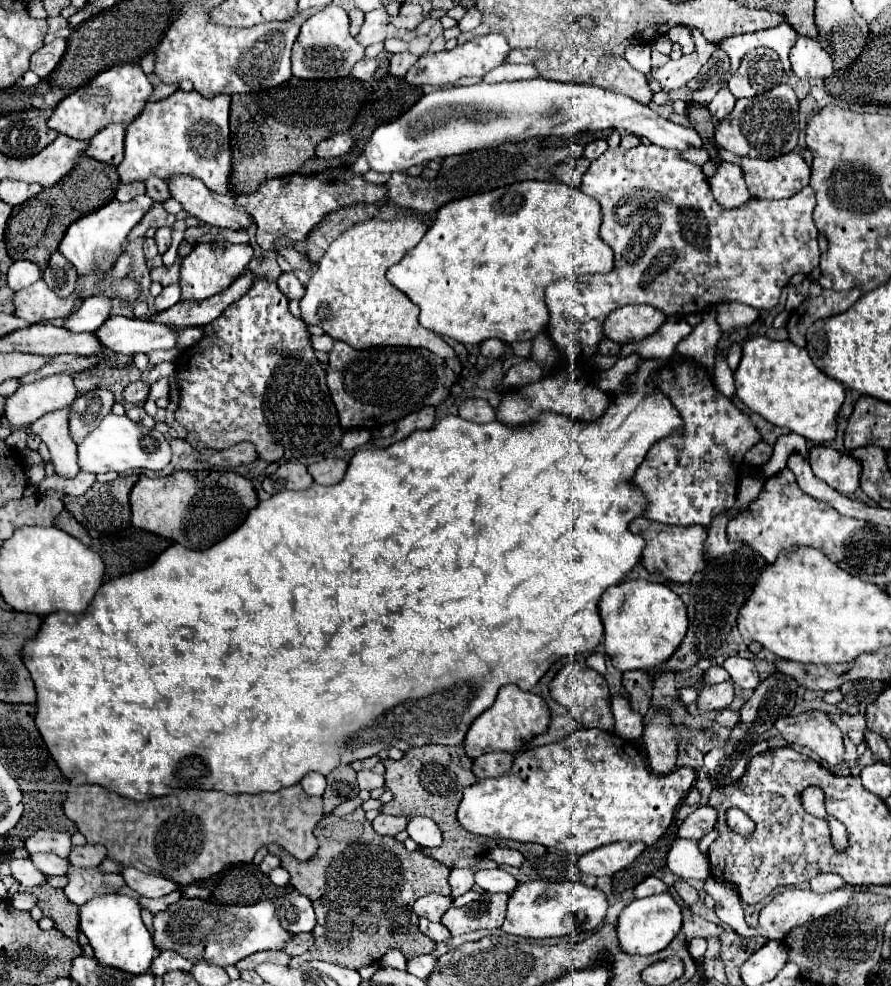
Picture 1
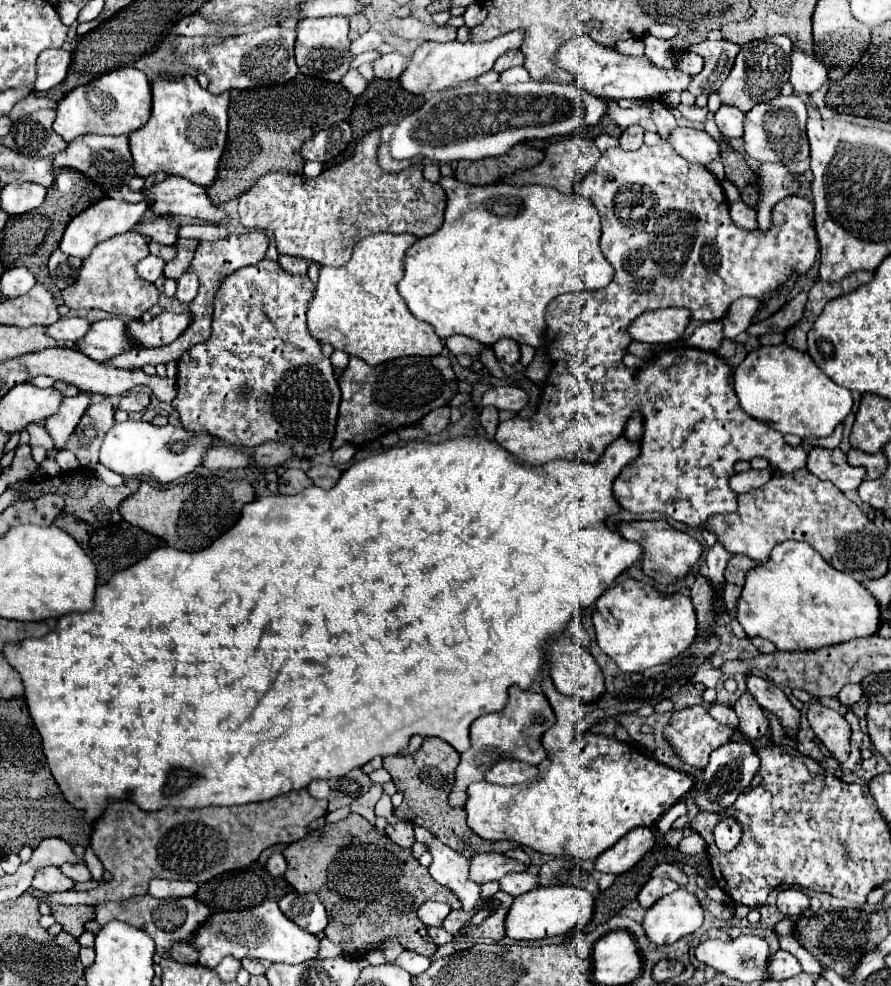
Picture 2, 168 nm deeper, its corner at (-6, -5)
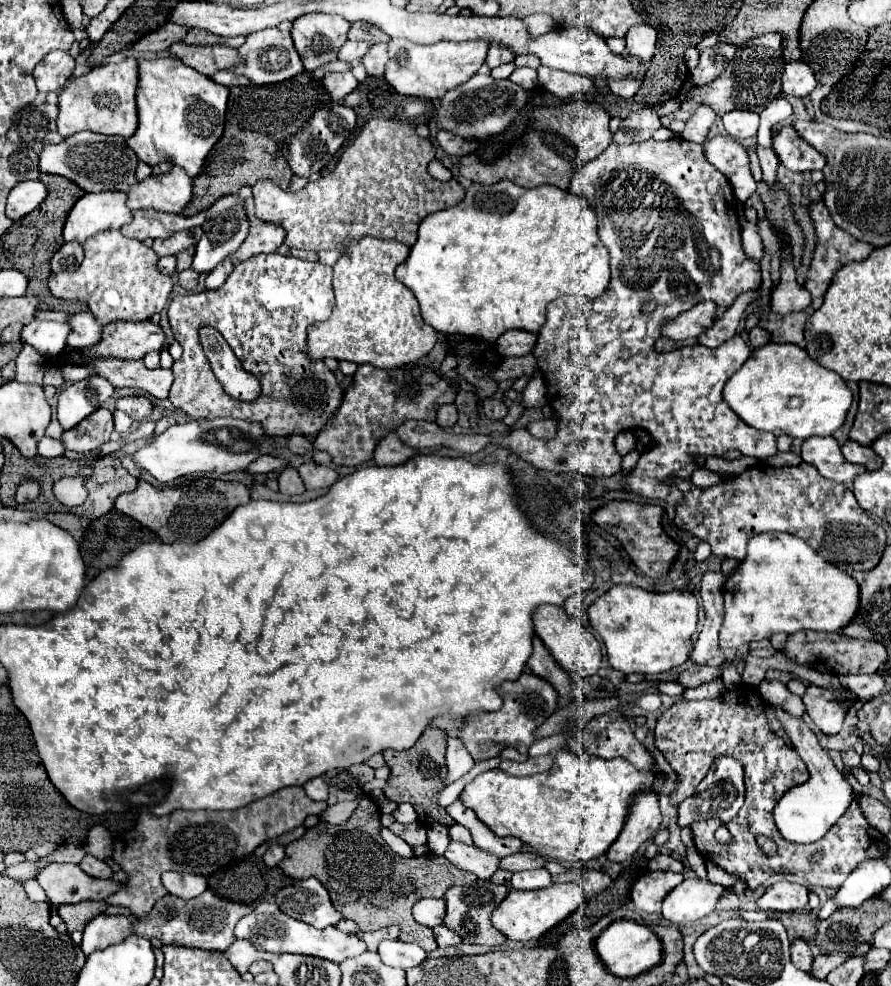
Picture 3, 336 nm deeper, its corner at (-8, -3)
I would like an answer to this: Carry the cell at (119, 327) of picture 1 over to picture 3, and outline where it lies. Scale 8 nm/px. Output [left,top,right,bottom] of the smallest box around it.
[67,312,103,348]

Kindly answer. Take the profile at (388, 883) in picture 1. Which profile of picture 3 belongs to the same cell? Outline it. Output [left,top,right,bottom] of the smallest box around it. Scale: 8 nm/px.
[279,798,477,952]

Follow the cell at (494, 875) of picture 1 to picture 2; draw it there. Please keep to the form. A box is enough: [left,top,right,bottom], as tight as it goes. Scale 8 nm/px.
[499,872,539,896]

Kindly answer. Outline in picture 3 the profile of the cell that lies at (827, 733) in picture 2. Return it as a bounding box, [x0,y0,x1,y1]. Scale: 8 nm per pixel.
[803,684,845,734]

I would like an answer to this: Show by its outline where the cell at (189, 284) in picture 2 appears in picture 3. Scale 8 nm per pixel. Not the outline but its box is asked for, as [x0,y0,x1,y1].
[191,196,249,274]

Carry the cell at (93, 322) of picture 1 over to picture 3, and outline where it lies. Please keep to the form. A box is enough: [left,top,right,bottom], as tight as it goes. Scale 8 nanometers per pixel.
[21,320,69,360]

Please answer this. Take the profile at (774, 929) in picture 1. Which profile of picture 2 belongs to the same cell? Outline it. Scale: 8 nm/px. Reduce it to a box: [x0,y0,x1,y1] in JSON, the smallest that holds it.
[777,890,809,916]

